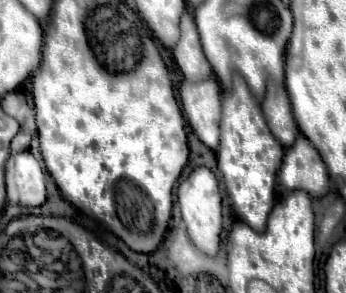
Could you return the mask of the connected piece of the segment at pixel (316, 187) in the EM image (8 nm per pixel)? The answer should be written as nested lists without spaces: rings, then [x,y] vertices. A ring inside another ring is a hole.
[[[300,135],[296,143],[286,149],[278,181],[286,191],[304,191],[310,199],[320,199],[326,195],[326,165],[304,135]]]

